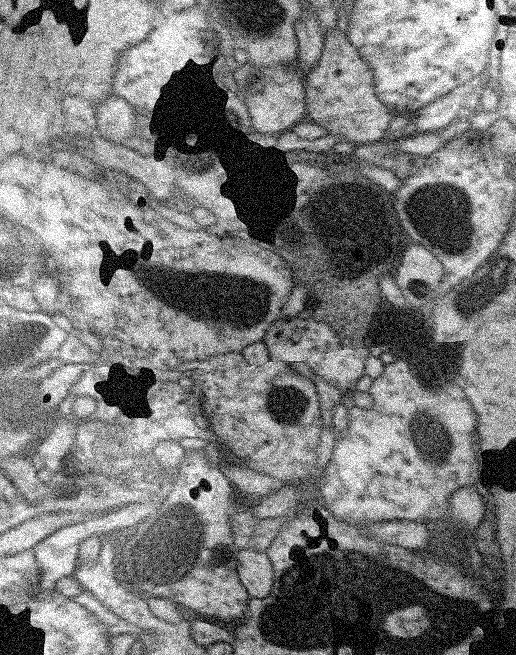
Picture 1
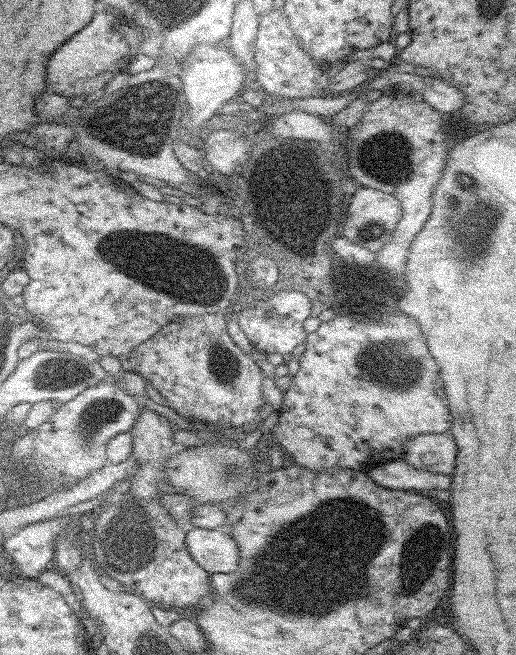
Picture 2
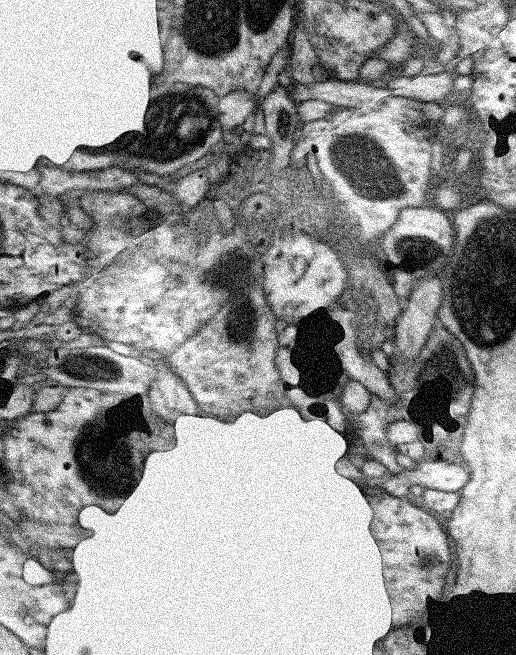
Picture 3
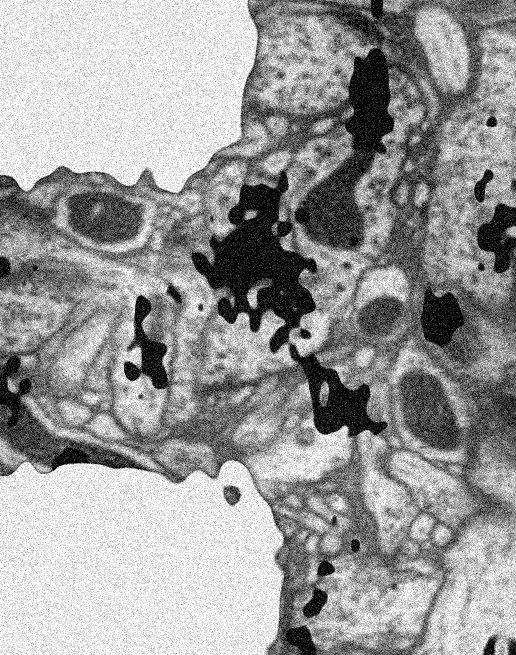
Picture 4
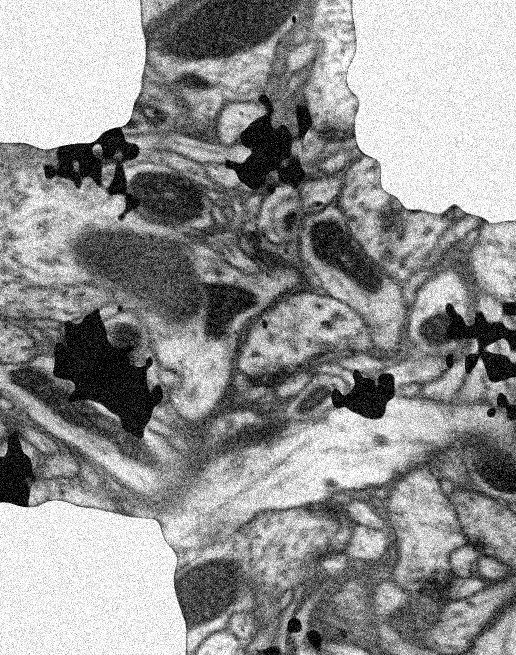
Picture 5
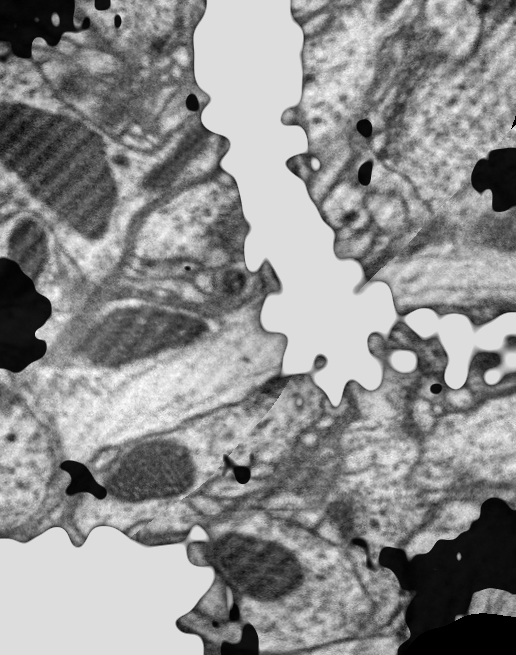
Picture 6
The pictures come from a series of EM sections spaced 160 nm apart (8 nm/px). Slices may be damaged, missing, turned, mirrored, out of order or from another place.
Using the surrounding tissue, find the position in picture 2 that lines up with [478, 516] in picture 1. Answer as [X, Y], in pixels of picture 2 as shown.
[451, 456]

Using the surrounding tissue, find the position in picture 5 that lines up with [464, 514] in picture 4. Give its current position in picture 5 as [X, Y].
[509, 549]

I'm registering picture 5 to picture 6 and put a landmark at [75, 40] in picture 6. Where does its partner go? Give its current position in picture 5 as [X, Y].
[161, 146]

